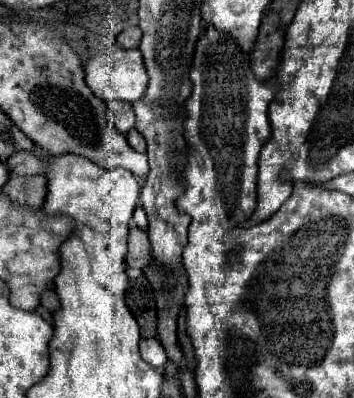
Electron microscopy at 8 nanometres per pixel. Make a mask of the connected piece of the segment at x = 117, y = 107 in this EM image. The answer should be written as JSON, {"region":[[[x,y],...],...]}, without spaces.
{"region":[[[112,101],[112,103],[108,103],[108,109],[112,113],[112,121],[114,121],[116,129],[126,135],[134,127],[134,121],[136,121],[132,105],[124,103],[124,101]]]}

